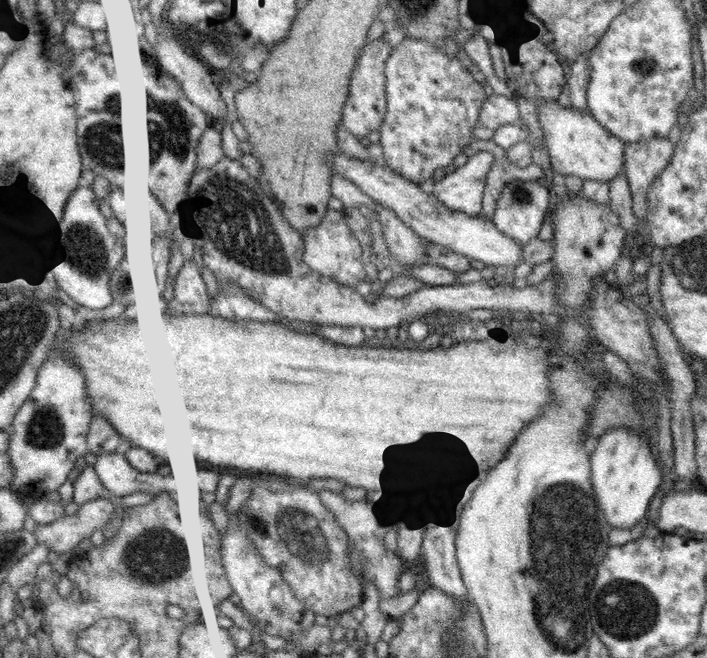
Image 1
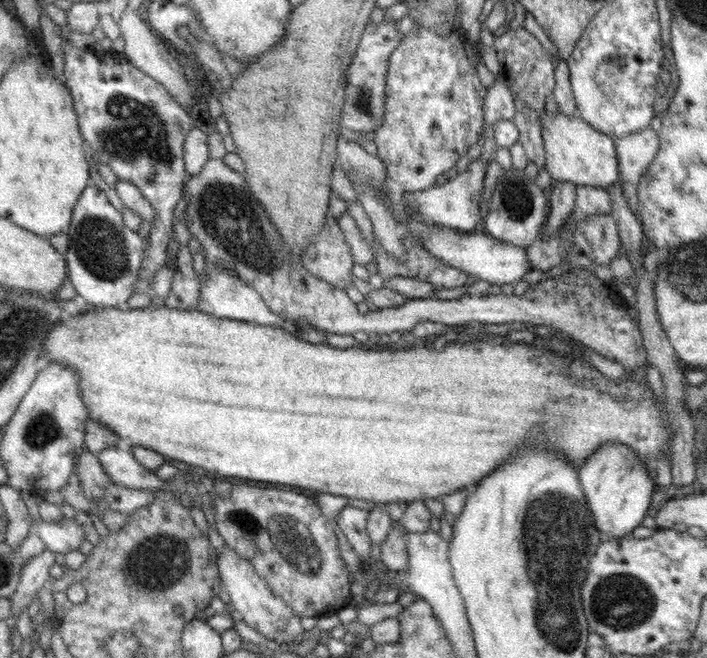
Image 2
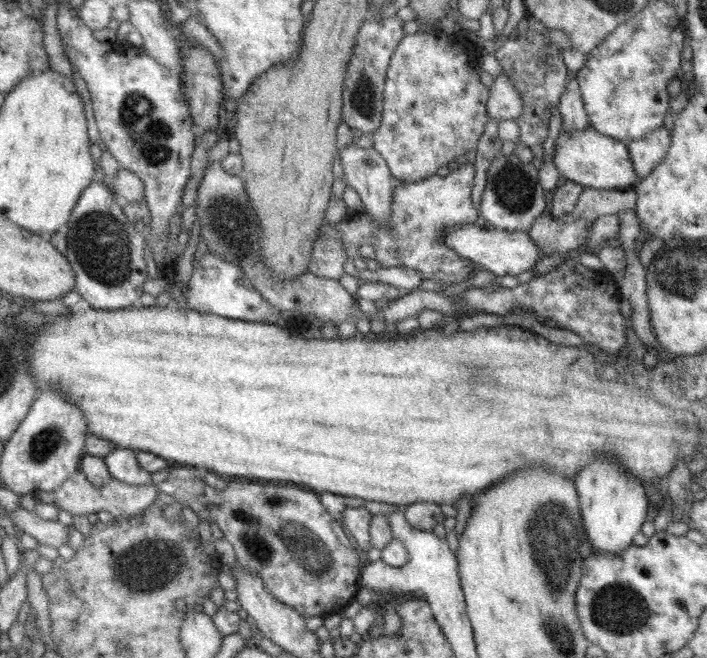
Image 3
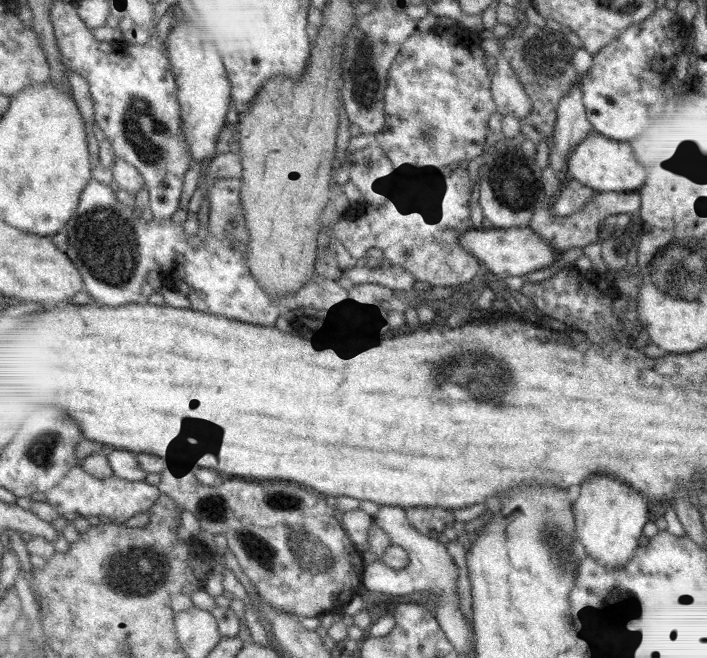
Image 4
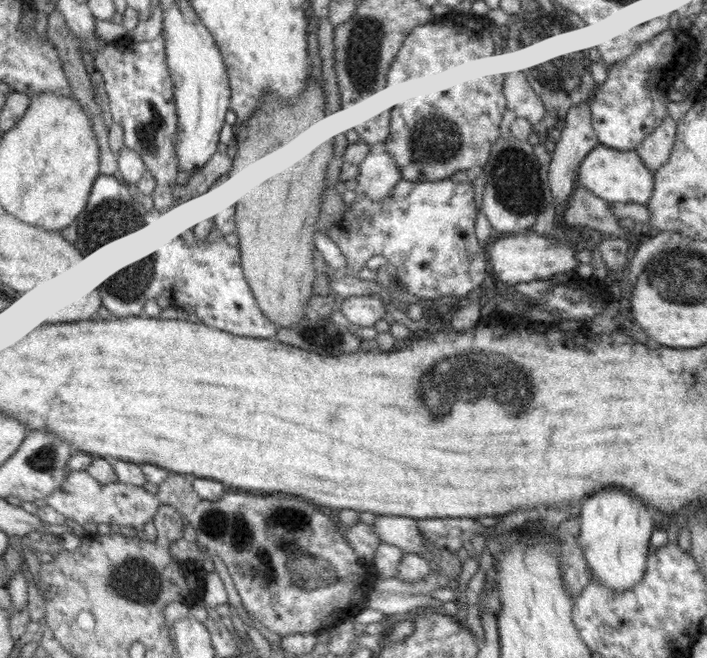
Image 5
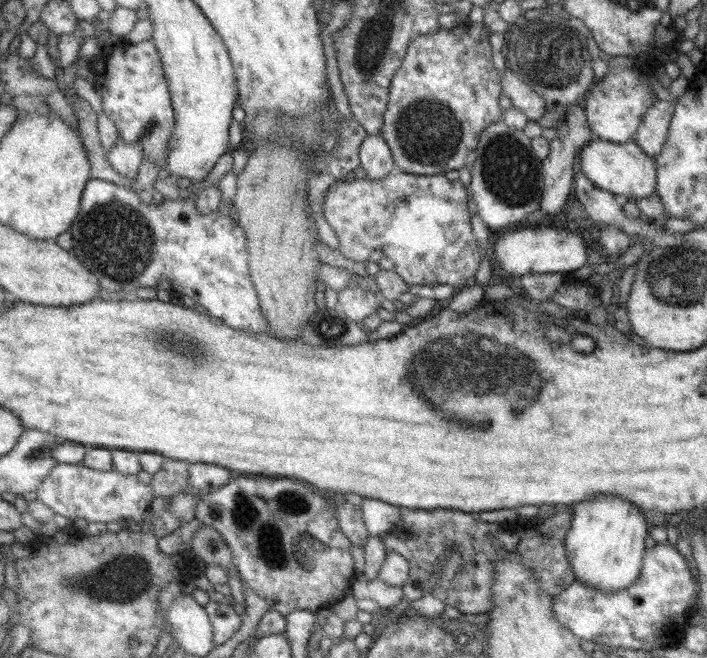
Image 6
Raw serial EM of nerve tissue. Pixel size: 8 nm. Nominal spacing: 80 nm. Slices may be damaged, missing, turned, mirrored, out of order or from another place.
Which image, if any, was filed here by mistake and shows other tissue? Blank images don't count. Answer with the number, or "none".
none

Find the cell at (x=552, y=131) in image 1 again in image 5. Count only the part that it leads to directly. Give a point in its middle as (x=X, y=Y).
(x=618, y=176)

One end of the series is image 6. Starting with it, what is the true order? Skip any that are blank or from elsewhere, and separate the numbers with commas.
6, 5, 4, 3, 2, 1

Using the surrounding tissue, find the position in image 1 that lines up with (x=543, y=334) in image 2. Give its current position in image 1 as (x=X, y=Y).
(x=549, y=324)

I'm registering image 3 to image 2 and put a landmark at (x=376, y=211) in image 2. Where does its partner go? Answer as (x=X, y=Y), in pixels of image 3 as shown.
(x=373, y=204)

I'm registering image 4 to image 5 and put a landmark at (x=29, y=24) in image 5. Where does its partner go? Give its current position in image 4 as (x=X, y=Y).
(x=14, y=28)

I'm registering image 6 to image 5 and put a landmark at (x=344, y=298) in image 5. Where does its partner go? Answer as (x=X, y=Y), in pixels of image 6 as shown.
(x=345, y=287)

